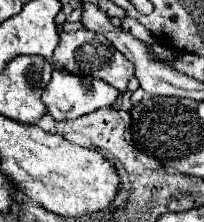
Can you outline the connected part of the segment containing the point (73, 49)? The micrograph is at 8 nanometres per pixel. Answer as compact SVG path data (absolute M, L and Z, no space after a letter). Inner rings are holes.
M79 30L75 34L63 32L61 42L53 52L53 68L63 68L65 72L73 72L75 76L91 76L105 80L121 92L125 92L127 82L135 76L133 64L129 64L129 60L125 60L125 56L121 56L121 52L117 52L103 34L93 30Z

